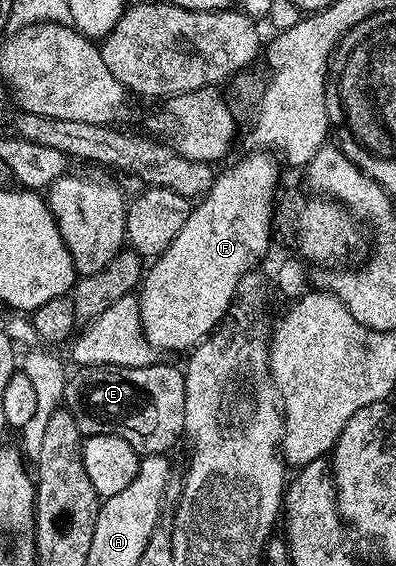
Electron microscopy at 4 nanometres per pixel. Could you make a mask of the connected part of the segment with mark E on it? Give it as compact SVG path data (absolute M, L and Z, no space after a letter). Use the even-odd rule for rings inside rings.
M85 366L74 371L63 386L62 405L72 414L83 436L89 434L112 434L129 440L140 456L167 454L175 446L179 437L184 437L187 429L185 420L185 380L184 371L175 366Z

